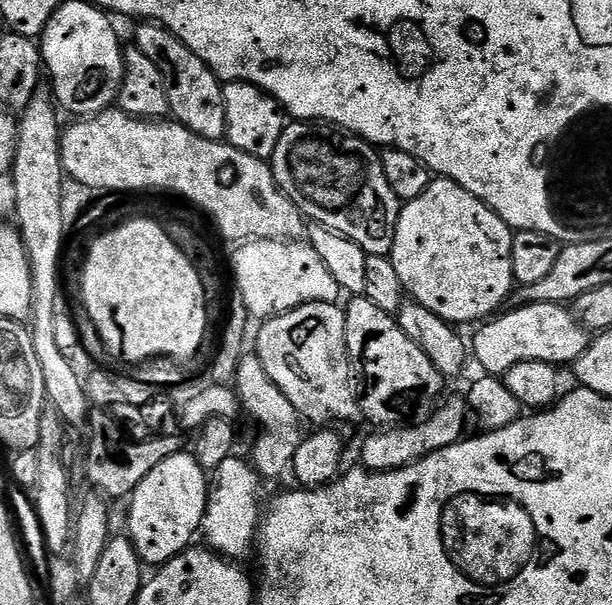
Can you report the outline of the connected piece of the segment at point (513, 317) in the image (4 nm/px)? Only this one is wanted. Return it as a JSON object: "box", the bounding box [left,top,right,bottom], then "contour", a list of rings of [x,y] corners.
{"box":[474,305,590,373],"contour":[[[516,305],[509,315],[500,313],[483,324],[484,331],[476,335],[474,359],[484,363],[485,372],[503,373],[522,361],[542,361],[553,365],[575,364],[585,351],[590,335],[579,319],[564,305]]]}

